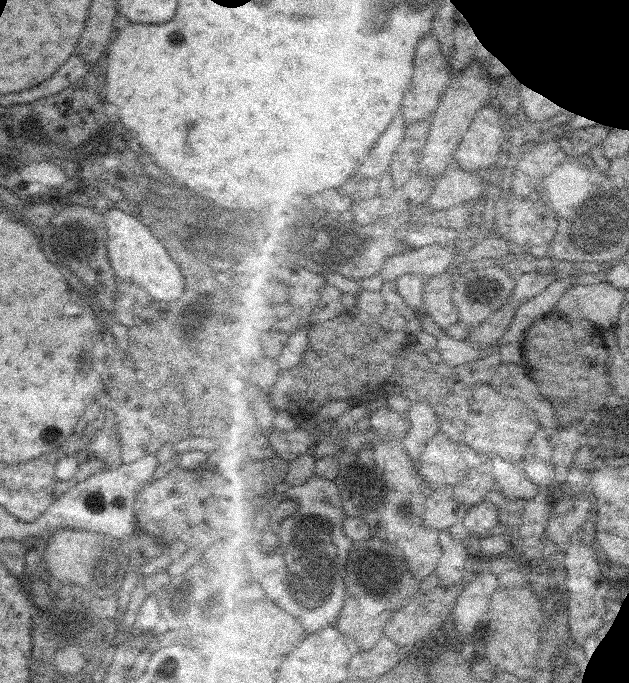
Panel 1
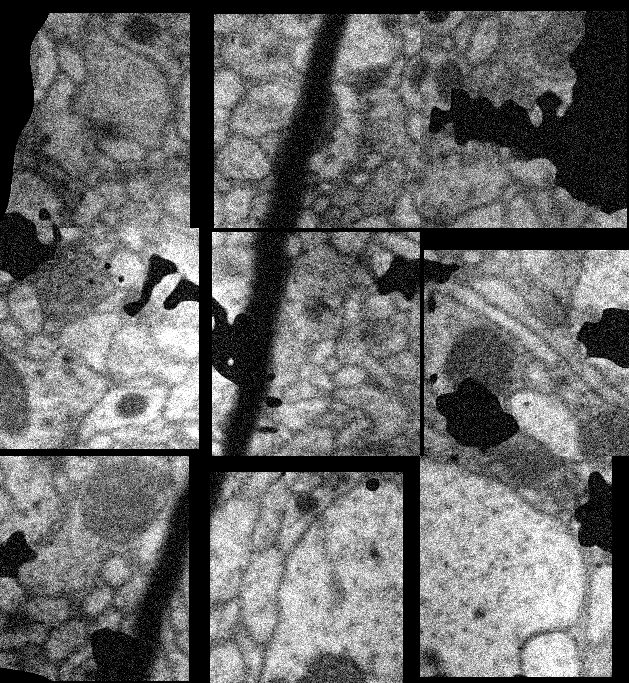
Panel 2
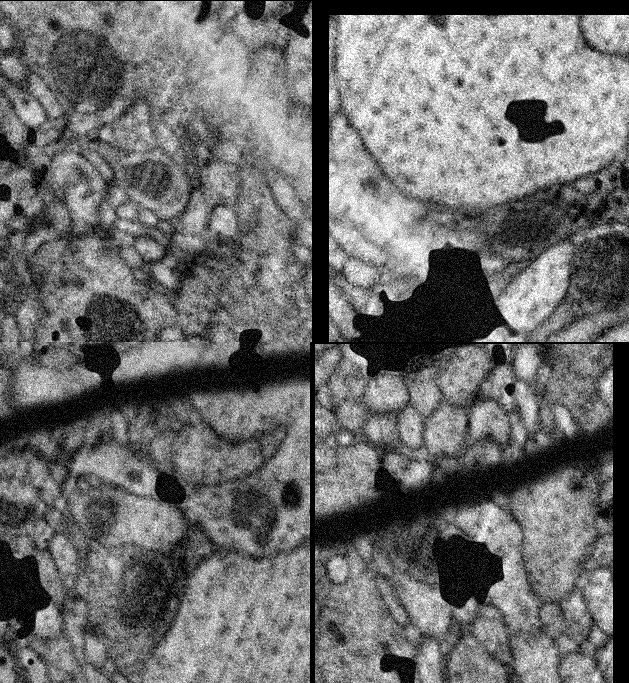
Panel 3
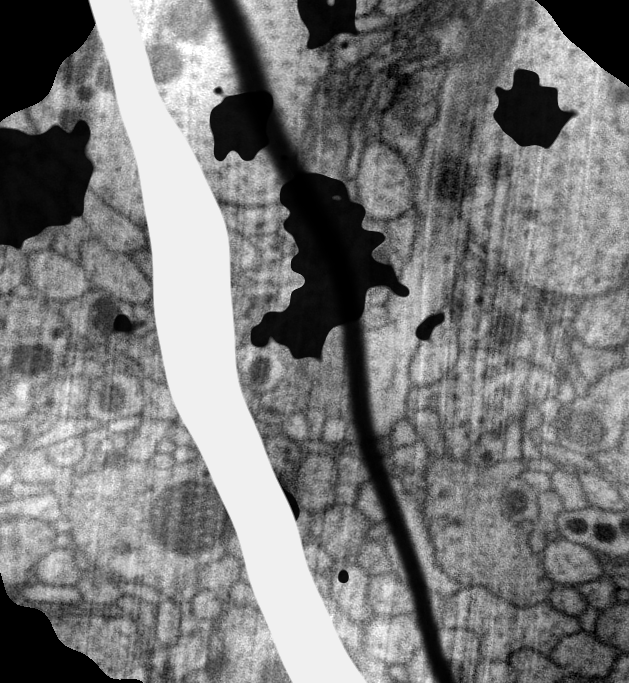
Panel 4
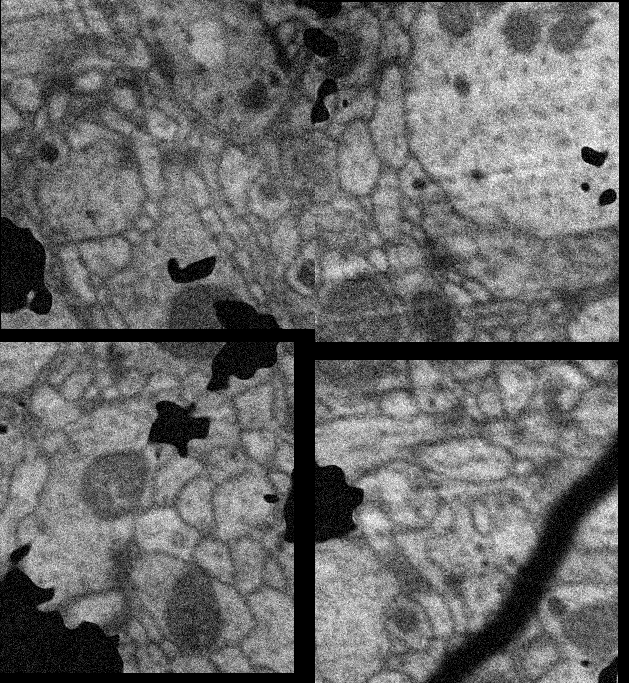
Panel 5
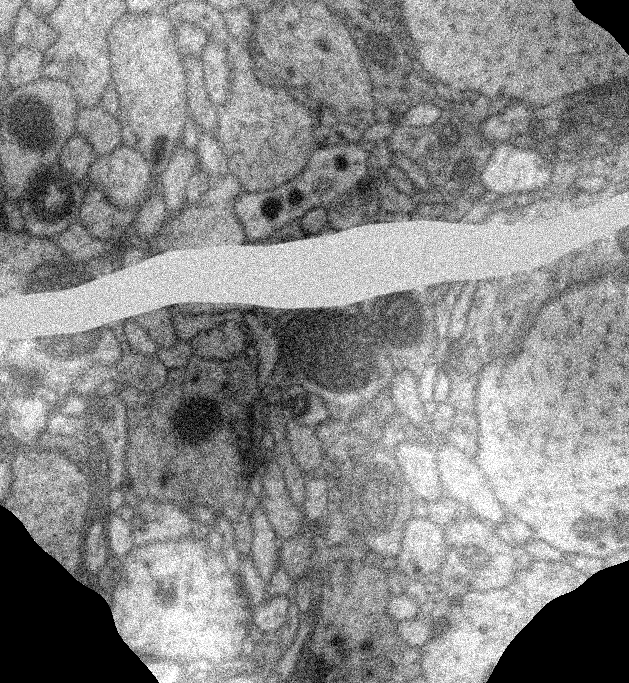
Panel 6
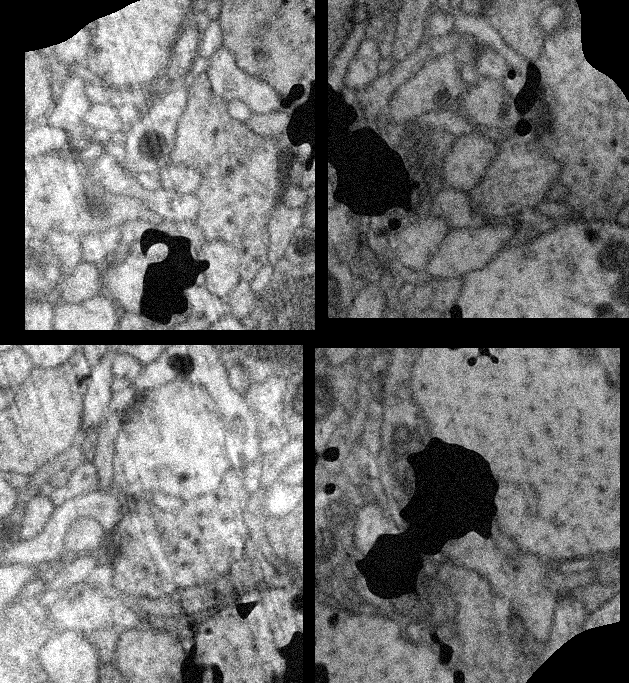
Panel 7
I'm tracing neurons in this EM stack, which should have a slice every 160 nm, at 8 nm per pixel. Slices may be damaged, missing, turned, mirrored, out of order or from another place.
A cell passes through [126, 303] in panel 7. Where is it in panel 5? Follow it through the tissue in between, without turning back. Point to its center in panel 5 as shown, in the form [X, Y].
[342, 450]

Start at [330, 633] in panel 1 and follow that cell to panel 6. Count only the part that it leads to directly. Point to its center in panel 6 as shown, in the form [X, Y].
[89, 7]

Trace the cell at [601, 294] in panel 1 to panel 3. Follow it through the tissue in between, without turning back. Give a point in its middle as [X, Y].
[83, 188]

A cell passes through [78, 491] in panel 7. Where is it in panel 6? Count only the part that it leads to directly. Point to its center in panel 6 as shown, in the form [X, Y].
[213, 57]

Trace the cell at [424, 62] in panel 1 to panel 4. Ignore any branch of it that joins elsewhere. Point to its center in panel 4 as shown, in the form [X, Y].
[116, 232]

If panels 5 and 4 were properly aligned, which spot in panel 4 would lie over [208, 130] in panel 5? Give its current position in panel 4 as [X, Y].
[32, 413]

